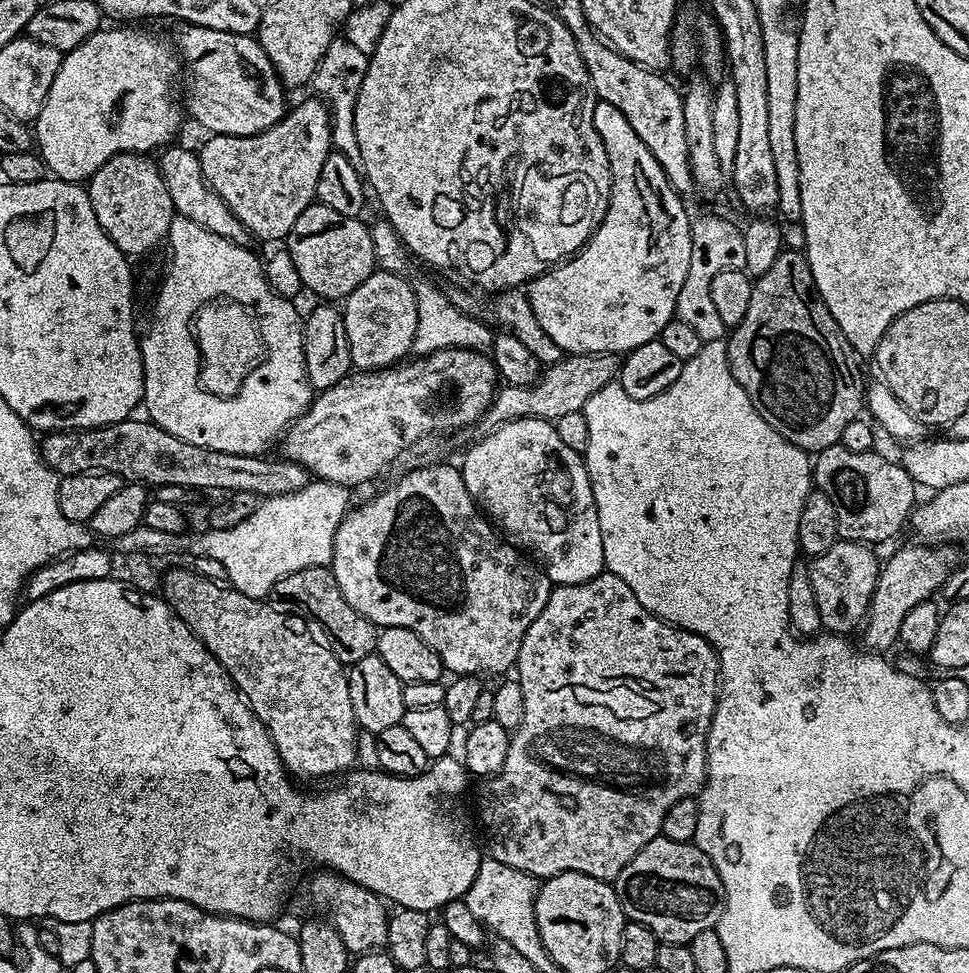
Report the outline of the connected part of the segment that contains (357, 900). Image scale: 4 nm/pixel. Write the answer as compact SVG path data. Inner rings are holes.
M324 870L312 880L312 900L321 904L330 917L330 922L340 931L342 942L348 948L349 953L363 954L383 949L388 943L388 917L389 909L385 901L375 892L366 890L360 884L352 880L345 880L339 874Z

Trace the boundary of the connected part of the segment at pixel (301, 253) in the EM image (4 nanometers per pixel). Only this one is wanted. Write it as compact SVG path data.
M313 202L298 214L298 222L294 222L286 238L286 249L294 260L303 287L320 296L316 298L321 301L343 301L351 292L358 290L372 272L377 271L372 229L362 221L355 216L338 214L338 210L330 210L330 206L319 202Z

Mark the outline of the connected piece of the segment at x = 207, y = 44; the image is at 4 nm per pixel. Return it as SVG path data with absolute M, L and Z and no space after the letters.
M184 24L180 37L174 44L182 61L183 71L188 76L188 93L183 93L182 104L188 112L205 128L205 133L213 136L257 136L270 130L286 115L284 92L286 85L280 81L280 75L274 70L266 50L262 50L255 35L234 34L226 30L210 30L206 26Z

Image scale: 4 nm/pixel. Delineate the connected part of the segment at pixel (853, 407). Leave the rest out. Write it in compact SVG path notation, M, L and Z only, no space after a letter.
M782 250L770 270L755 277L746 318L731 329L726 340L728 361L734 378L738 378L738 386L750 394L750 402L754 402L758 414L762 414L782 438L794 442L794 446L806 453L815 454L839 444L842 430L865 411L866 379L860 373L861 361L855 350L844 340L838 322L834 322L830 310L816 293L807 255L800 250L788 251Z

